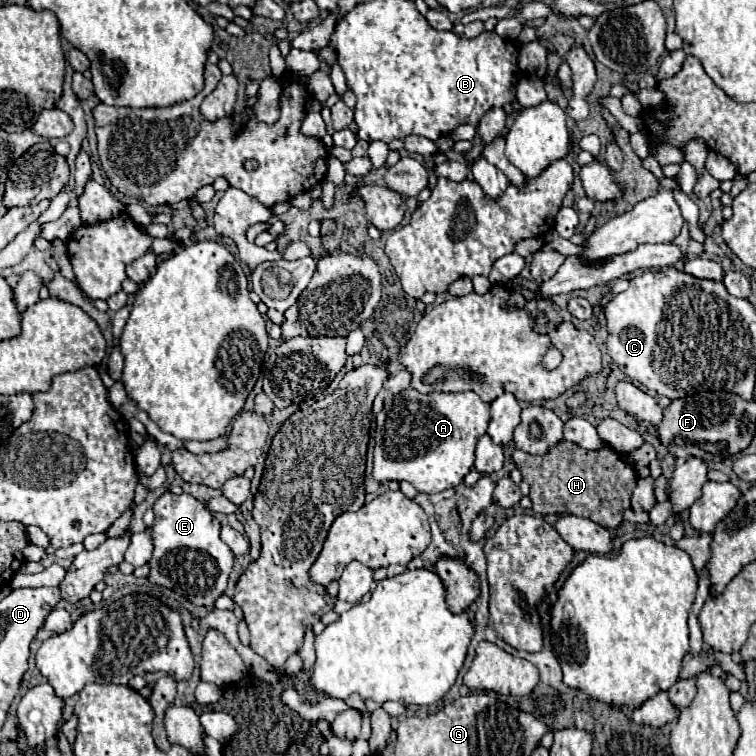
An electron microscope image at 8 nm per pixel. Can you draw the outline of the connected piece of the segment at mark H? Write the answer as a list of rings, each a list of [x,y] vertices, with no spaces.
[[[562,440],[544,456],[514,450],[512,460],[516,462],[516,468],[522,472],[524,480],[530,484],[530,500],[536,514],[572,512],[590,518],[608,530],[614,530],[622,524],[622,512],[630,508],[632,490],[636,488],[638,480],[634,464],[606,442],[600,450],[584,450]]]

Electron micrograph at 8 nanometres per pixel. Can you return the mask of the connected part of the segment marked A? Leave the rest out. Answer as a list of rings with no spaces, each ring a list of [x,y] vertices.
[[[404,390],[384,404],[384,410],[376,416],[376,446],[374,446],[374,478],[378,482],[386,480],[406,480],[418,492],[436,494],[458,486],[464,476],[474,466],[476,442],[486,434],[490,420],[490,404],[480,400],[474,392],[460,394],[420,394],[416,390]]]

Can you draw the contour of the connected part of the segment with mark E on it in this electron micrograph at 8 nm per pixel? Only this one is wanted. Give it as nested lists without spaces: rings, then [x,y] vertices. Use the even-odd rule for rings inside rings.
[[[162,494],[154,504],[154,554],[150,560],[150,580],[180,592],[196,606],[212,608],[214,600],[224,594],[234,564],[234,554],[220,540],[220,522],[202,502],[190,494]]]

